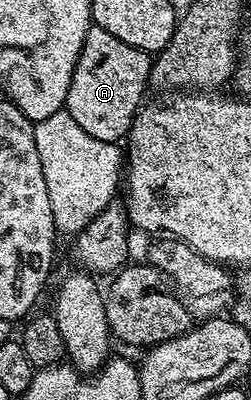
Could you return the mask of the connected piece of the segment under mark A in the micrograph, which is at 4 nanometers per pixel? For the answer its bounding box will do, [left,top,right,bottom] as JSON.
[64,25,151,143]

